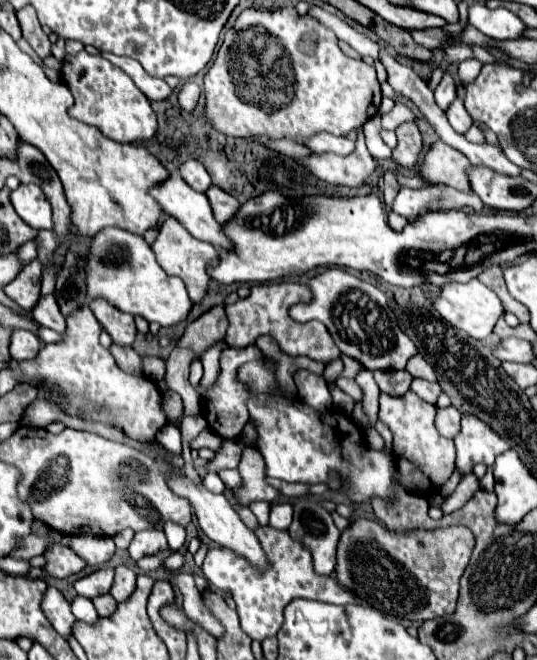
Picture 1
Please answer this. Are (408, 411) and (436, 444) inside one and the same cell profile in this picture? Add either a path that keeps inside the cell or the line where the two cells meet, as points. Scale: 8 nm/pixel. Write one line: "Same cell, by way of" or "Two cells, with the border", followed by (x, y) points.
Same cell, by way of (419, 428)

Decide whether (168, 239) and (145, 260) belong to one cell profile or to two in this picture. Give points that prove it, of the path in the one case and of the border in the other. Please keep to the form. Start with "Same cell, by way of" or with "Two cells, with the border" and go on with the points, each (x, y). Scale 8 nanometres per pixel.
Two cells, with the border (151, 246), (159, 266), (167, 274), (178, 276), (183, 280), (189, 293), (189, 298), (194, 305)

